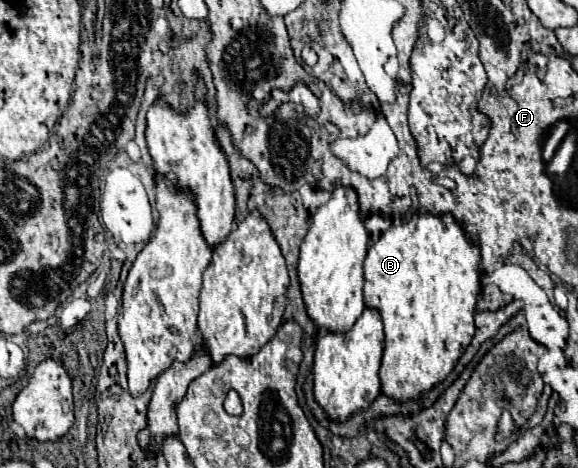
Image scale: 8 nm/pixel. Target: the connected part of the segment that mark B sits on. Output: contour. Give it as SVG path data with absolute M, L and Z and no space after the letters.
M414 214L404 224L392 224L368 250L364 262L364 302L376 306L384 322L384 358L380 368L382 394L394 400L416 398L440 384L454 368L474 336L474 310L480 294L480 246L452 214Z

